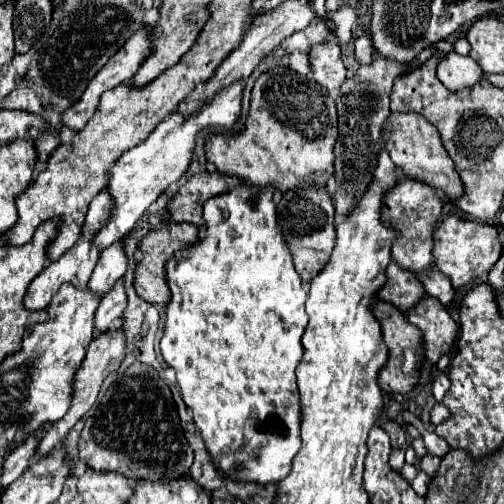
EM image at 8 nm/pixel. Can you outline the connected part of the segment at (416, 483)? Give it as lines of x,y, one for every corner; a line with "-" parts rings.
417,458
417,470
419,470
419,474
417,474
417,478
411,482
411,486
415,488
415,492
419,494
419,496
425,496
425,492
427,492
427,486
429,486
429,476
425,474
425,472
421,472
421,466
419,466
419,462
421,462
421,458

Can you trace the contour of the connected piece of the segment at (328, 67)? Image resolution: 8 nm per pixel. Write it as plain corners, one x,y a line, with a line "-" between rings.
335,42
319,44
319,48
311,52
311,66
313,78
329,92
339,90
341,84
347,80
347,68
341,62
341,50

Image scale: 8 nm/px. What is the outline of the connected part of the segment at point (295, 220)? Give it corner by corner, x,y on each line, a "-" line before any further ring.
309,188
283,194
277,204
277,224
283,232
283,238
291,250
295,270
303,282
311,282
327,264
331,250
335,246
335,226
333,226
333,204
325,190

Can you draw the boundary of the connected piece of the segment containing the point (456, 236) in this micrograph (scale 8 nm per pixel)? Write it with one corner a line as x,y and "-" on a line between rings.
449,216
435,230
433,240
435,240
435,246
433,246
435,266
451,278
455,288
469,286
471,282
485,276
501,256
501,242
497,236
497,228
475,220
461,220
457,216

